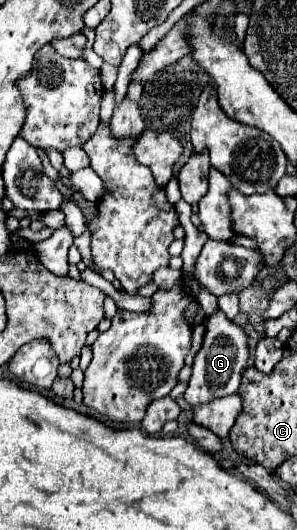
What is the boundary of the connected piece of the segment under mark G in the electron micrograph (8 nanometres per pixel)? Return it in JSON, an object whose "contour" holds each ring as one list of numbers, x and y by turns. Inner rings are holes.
{"contour":[[220,310,214,316,210,316,204,324,206,324,206,336,204,336,200,352,196,354,194,372,192,372,188,390,184,392,184,400,190,406,234,394,240,386,242,370,248,366,248,344,246,344,246,334,242,328,230,322]]}

